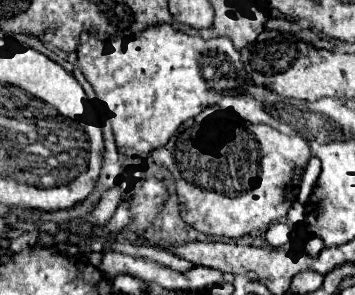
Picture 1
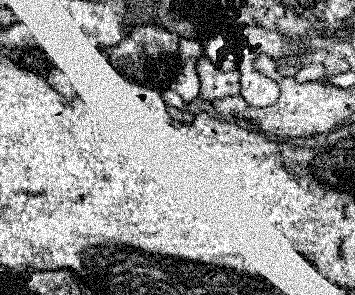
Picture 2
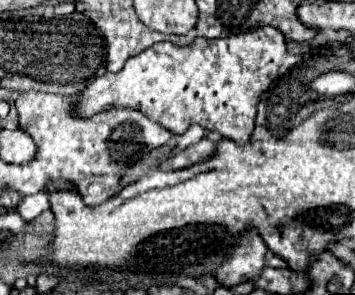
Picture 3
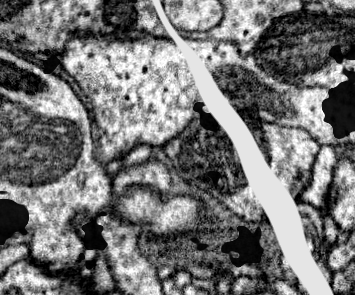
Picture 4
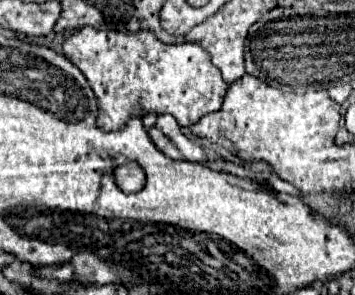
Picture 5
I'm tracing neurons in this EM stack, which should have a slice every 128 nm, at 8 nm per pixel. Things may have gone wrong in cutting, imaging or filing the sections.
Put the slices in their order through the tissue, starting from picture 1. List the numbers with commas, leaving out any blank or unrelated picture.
1, 4, 3, 5, 2

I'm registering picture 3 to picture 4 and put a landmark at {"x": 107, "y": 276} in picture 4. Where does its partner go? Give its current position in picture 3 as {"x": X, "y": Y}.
{"x": 242, "y": 273}

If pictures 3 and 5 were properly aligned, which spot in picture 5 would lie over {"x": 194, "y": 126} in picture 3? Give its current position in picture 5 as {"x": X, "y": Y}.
{"x": 160, "y": 126}

